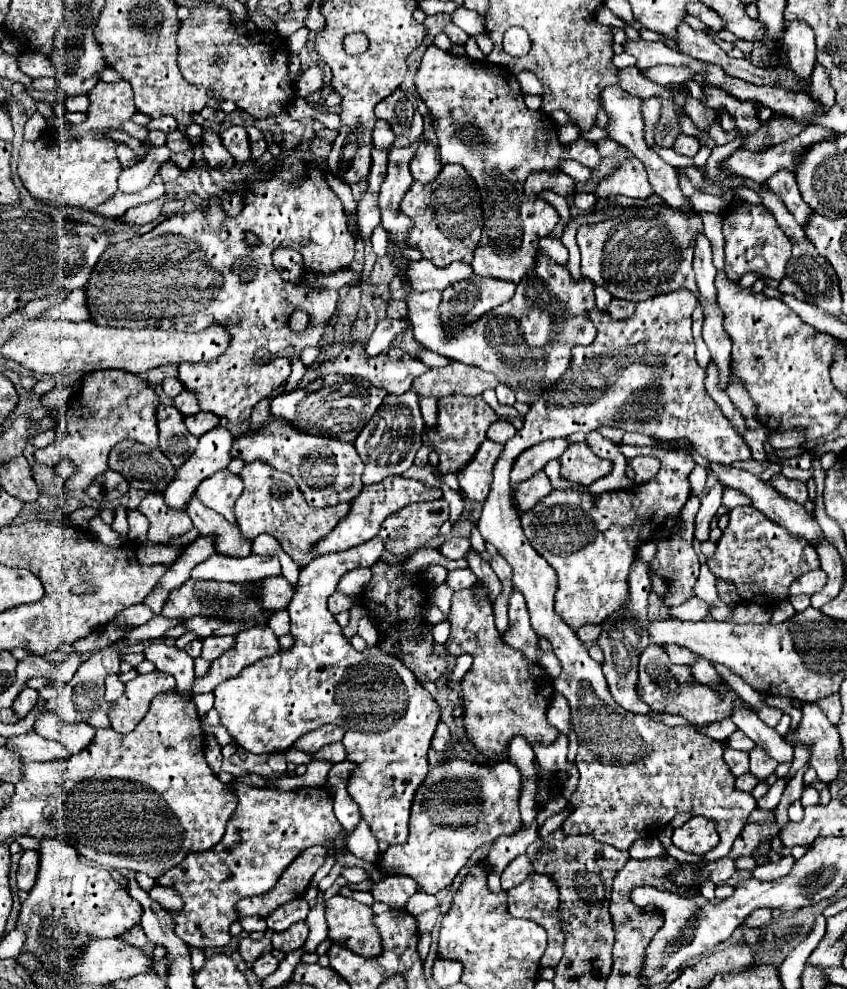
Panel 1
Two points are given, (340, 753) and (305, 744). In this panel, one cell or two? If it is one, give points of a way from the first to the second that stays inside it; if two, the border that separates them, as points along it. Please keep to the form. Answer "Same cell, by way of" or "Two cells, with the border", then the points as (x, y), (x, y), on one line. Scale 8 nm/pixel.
Two cells, with the border (313, 754), (316, 753), (316, 751), (322, 749), (322, 747), (329, 745), (330, 743), (341, 741)

